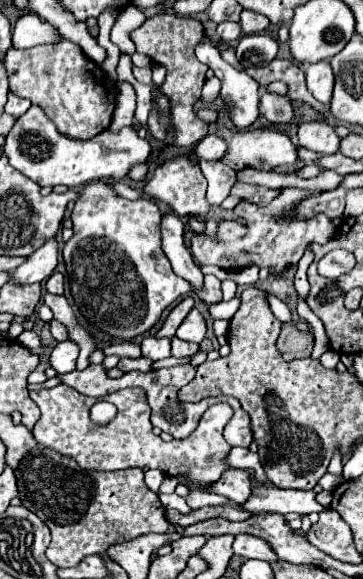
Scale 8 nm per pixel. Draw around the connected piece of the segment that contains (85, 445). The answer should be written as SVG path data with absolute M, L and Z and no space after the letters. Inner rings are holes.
M57 385L51 389L29 391L29 397L41 409L41 419L33 427L35 441L47 449L57 451L59 455L71 457L85 471L117 471L127 467L153 469L153 463L161 463L159 471L163 471L165 475L187 475L193 485L201 487L215 483L227 469L223 465L223 457L231 449L223 439L223 429L231 417L227 403L209 407L203 413L199 427L187 439L173 439L165 443L151 429L151 410L141 389L121 389L107 397L95 399L73 391L73 387ZM97 401L109 401L117 405L117 417L103 427L97 427L89 421L89 409Z

